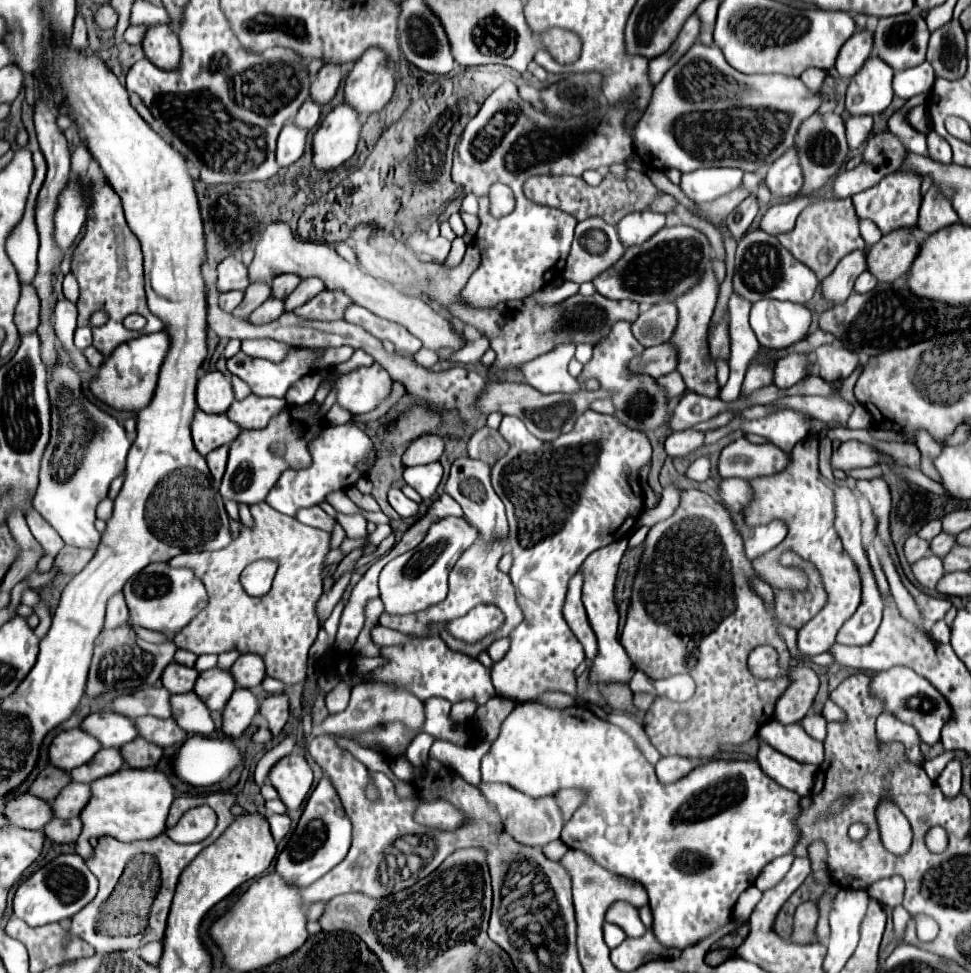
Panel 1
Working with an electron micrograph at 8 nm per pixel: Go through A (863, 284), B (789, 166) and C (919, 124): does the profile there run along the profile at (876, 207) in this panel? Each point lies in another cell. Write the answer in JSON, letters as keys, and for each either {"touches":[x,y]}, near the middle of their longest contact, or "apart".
{"A":"apart","B":"apart","C":"apart"}

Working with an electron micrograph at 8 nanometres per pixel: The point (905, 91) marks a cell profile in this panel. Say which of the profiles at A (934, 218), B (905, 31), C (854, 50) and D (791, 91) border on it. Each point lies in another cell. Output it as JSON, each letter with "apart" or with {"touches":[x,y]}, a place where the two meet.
{"A":"apart","B":{"touches":[909,67]},"C":"apart","D":"apart"}

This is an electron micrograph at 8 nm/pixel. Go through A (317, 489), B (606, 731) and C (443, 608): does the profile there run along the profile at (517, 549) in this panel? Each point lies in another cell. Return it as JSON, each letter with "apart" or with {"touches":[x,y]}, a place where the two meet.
{"A":"apart","B":{"touches":[525,701]},"C":{"touches":[518,603]}}

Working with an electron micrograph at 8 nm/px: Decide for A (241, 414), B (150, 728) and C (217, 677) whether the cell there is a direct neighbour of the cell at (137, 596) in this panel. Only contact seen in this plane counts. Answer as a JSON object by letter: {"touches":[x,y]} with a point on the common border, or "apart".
{"A":"apart","B":"apart","C":"apart"}

